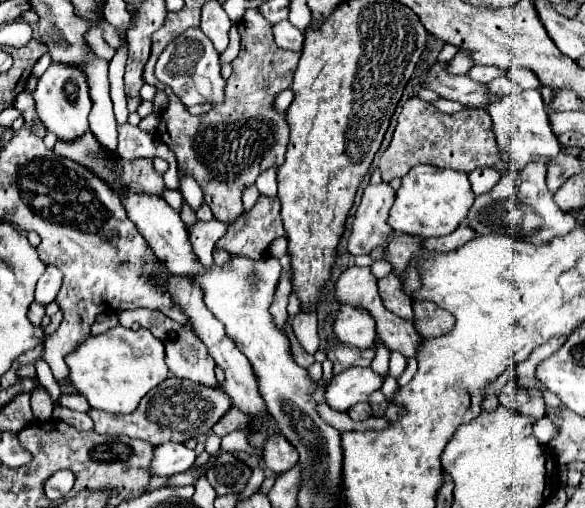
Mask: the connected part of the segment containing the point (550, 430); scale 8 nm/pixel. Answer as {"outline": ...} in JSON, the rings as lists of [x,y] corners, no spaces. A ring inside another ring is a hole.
{"outline":[[[540,418],[540,420],[534,422],[534,436],[536,436],[542,444],[548,444],[554,434],[556,434],[556,428],[554,428],[554,424],[552,424],[548,418]]]}

